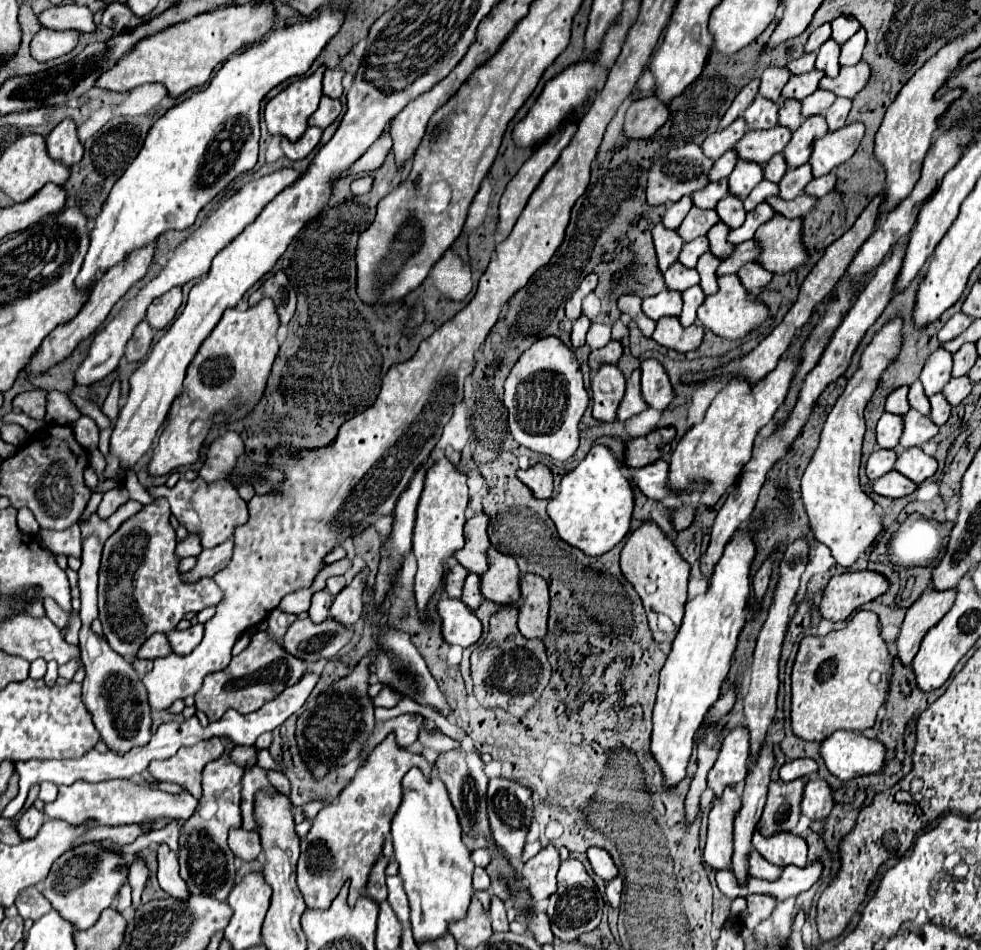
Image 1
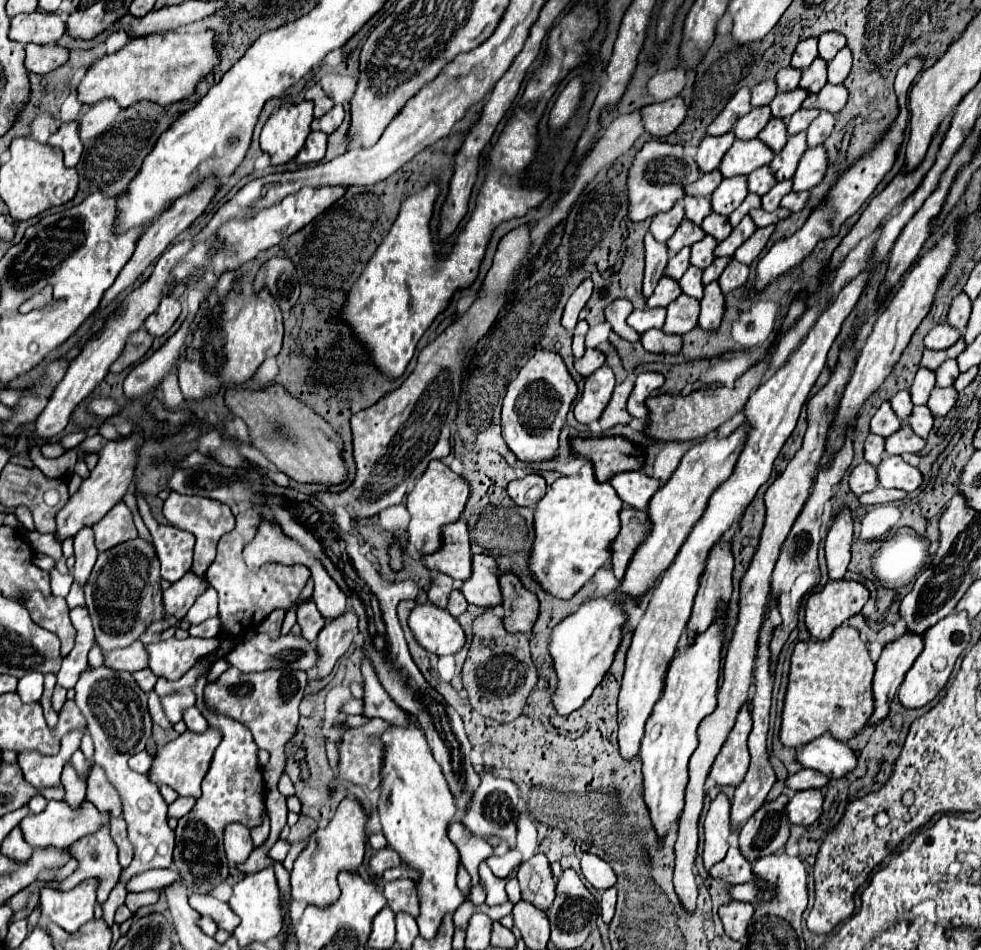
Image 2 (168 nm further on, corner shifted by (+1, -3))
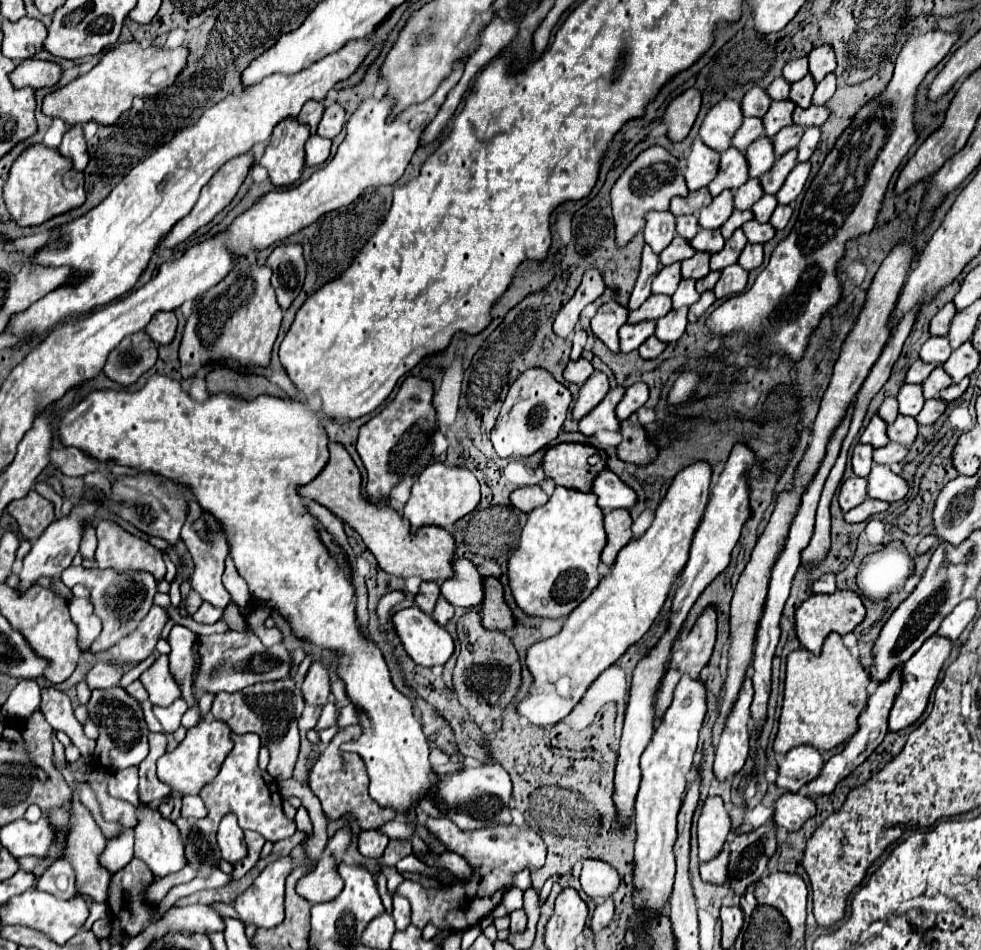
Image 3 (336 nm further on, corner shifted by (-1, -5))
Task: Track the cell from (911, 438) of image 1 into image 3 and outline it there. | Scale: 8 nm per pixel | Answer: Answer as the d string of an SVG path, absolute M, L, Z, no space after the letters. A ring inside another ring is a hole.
M887 443L885 447L873 451L873 463L877 463L877 465L891 465L891 463L903 461L905 455L907 455L907 447L899 445L899 443Z

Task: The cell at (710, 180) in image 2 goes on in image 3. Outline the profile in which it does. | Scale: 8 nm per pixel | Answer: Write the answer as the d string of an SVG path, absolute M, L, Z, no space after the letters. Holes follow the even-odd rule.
M699 189L695 193L689 193L685 199L671 199L669 211L679 217L679 215L695 215L699 209L707 207L711 203L711 195L707 195L707 189Z

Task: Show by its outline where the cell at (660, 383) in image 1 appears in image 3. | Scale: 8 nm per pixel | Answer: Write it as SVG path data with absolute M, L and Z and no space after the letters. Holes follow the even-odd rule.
M635 383L631 387L625 389L623 399L619 401L619 405L615 407L615 415L619 421L629 419L639 407L645 405L645 401L649 399L649 389L645 383Z

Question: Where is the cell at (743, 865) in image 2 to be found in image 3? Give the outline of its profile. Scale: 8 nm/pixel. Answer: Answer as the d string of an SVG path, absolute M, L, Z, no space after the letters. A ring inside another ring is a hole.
M725 845L725 849L715 859L699 865L701 879L707 881L707 883L725 885L727 883L727 863L729 863L729 851L727 851L727 845Z

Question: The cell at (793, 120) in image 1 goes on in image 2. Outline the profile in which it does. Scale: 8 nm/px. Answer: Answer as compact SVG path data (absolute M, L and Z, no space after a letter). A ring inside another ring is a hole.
M773 117L757 137L765 141L765 145L769 145L775 153L779 153L787 143L787 121Z

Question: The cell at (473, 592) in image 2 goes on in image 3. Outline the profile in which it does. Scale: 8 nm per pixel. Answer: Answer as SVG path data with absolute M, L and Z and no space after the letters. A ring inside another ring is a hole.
M453 559L453 577L441 583L441 595L455 607L479 607L483 603L483 577L467 559Z

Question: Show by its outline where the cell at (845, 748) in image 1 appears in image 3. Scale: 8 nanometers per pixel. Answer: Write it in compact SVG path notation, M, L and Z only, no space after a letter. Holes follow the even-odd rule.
M799 745L793 747L789 753L777 757L777 767L779 769L777 769L775 785L785 791L797 793L803 785L807 785L819 775L819 771L823 769L823 759L815 747ZM799 773L805 773L805 777L795 781L795 775Z

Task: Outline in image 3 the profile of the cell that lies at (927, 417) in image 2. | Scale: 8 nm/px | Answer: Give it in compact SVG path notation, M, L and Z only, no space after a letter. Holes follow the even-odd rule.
M899 415L895 419L895 423L891 423L887 427L887 437L893 443L901 443L901 445L909 447L915 441L915 437L917 437L917 429L919 429L919 425L915 423L915 419Z

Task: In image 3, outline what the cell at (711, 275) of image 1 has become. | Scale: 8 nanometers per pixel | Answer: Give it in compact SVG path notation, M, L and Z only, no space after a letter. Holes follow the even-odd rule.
M681 281L677 291L673 293L671 301L673 301L673 309L679 309L679 307L689 307L693 305L695 301L699 301L699 293L695 291L695 281Z

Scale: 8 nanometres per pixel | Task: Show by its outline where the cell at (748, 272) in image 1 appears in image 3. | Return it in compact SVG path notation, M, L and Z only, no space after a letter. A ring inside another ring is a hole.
M735 265L735 267L727 267L721 271L721 279L713 287L713 293L717 299L727 299L731 295L741 293L745 285L747 285L747 271Z

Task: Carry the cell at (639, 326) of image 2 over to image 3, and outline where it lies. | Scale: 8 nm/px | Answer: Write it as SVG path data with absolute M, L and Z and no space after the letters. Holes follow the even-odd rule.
M655 321L651 323L637 323L637 325L629 325L625 323L619 329L619 345L621 345L621 353L631 353L635 351L647 337L651 337L655 331Z

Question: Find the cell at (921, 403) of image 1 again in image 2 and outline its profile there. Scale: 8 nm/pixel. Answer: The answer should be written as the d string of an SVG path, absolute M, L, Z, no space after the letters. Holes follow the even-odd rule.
M901 391L897 393L893 399L891 399L891 405L893 405L893 411L897 413L897 417L901 421L909 419L909 415L913 413L913 401L909 397L909 391Z

